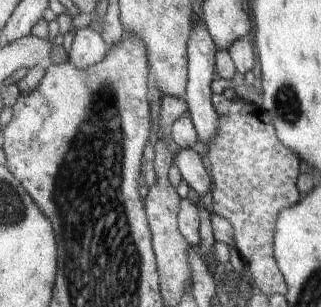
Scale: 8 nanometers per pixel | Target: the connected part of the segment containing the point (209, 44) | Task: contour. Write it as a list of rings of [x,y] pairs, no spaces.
[[[195,19],[195,25],[187,47],[189,54],[189,81],[185,101],[189,106],[188,114],[196,127],[199,140],[208,146],[215,136],[219,134],[221,120],[212,100],[214,94],[213,84],[217,78],[216,55],[218,48],[204,20],[198,22]]]

